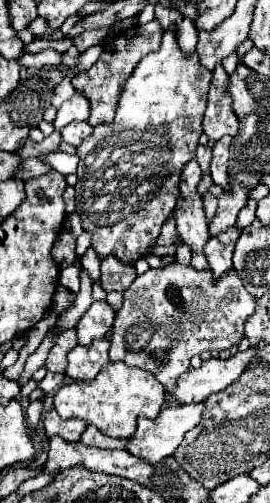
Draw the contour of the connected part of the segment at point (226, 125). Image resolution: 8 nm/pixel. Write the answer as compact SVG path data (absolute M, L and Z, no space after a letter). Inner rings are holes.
M218 65L218 69L212 71L208 103L206 103L206 113L202 121L202 129L210 141L218 141L224 135L234 137L238 133L238 119L230 107L226 85L228 85L228 73L224 71L222 65Z

